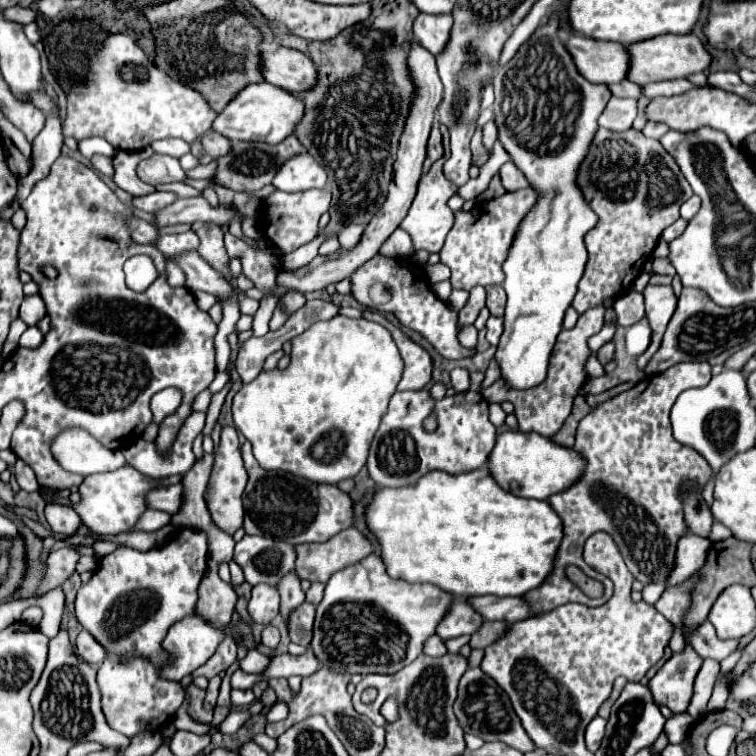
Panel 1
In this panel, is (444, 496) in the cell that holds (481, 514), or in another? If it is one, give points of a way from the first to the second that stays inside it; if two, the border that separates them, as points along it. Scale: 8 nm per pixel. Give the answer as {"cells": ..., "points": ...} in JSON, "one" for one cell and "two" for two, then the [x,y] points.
{"cells":"one","points":[[479,517]]}

